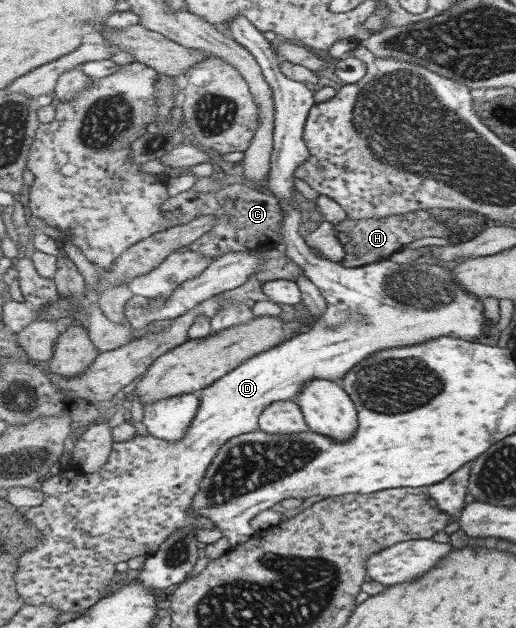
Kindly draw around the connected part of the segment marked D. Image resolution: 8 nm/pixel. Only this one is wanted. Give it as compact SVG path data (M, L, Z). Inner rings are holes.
M237 16L229 28L232 38L246 47L256 58L268 84L272 87L276 108L275 143L268 187L279 200L285 214L285 219L281 222L281 233L287 246L287 257L300 265L305 275L321 290L327 300L326 312L318 318L319 324L315 328L249 358L236 370L229 372L209 387L203 388L199 392L200 410L183 439L169 441L150 434L146 436L137 434L126 442L115 441L114 452L110 454L108 464L104 464L104 468L100 468L94 474L80 472L70 461L65 468L62 468L60 476L49 475L45 478L40 485L46 493L46 500L40 506L22 509L24 517L42 533L37 547L29 548L29 551L22 556L16 574L18 593L22 594L26 605L50 605L61 612L83 612L90 607L95 607L103 598L102 592L108 588L112 580L112 570L118 562L128 562L136 556L155 553L170 535L182 528L218 528L218 525L214 525L210 519L198 517L190 511L193 510L193 498L202 490L206 472L209 471L221 448L234 437L260 429L260 416L272 403L295 400L301 394L302 387L312 383L314 379L328 379L334 382L338 378L342 380L354 367L382 349L419 345L426 340L441 338L441 336L470 340L482 334L486 336L492 334L492 330L486 327L484 306L480 298L462 288L455 280L452 270L437 266L435 262L433 264L418 262L418 265L412 266L410 263L402 265L386 260L358 268L348 268L329 259L318 258L312 252L306 240L298 232L302 222L300 209L290 205L292 198L298 198L294 186L295 172L311 159L304 133L314 105L312 90L304 83L288 78L280 70L279 63L283 59L276 53L275 44L268 42L262 31L256 29L246 16Z

